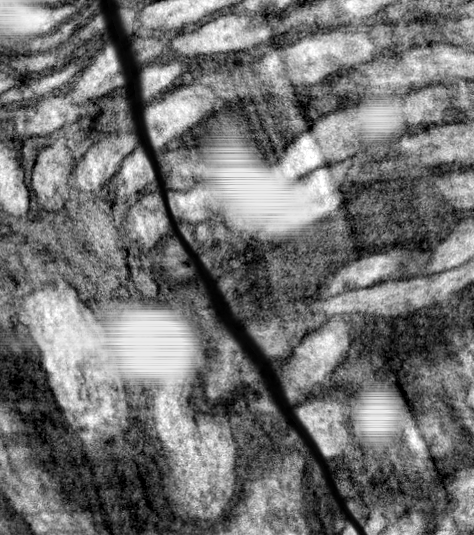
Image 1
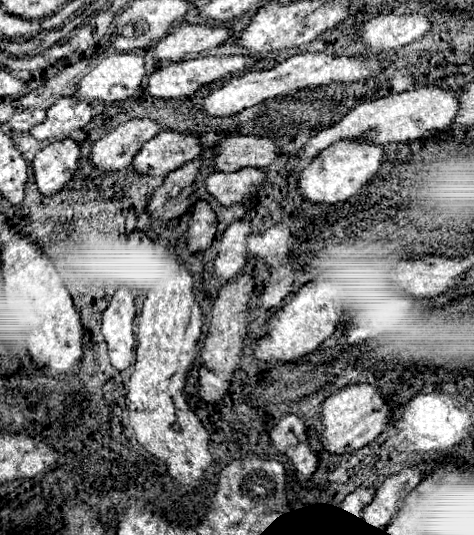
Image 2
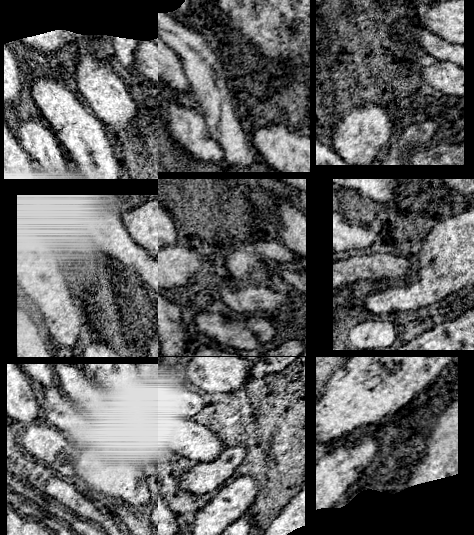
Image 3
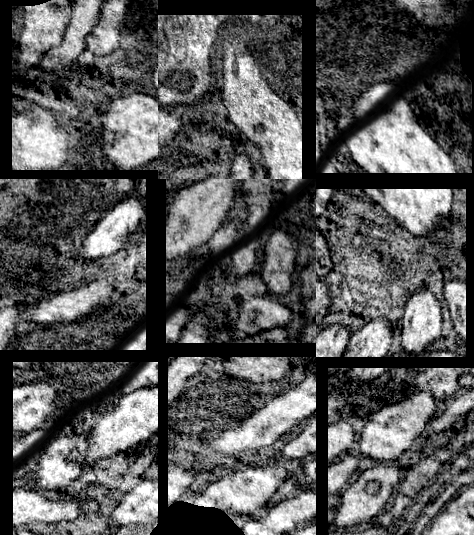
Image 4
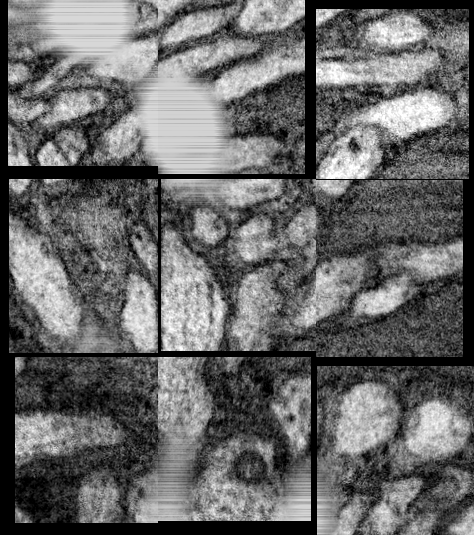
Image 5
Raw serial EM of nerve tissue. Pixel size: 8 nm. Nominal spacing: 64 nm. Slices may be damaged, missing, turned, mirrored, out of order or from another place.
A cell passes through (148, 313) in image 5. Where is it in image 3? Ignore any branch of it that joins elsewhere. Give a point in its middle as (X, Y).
(371, 335)

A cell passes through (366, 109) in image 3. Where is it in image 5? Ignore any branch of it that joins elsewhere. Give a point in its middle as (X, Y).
(367, 417)

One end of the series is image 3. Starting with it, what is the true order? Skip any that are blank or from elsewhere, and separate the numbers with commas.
3, 1, 4, 2, 5

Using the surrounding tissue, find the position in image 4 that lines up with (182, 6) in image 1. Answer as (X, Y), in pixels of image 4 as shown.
(300, 509)

